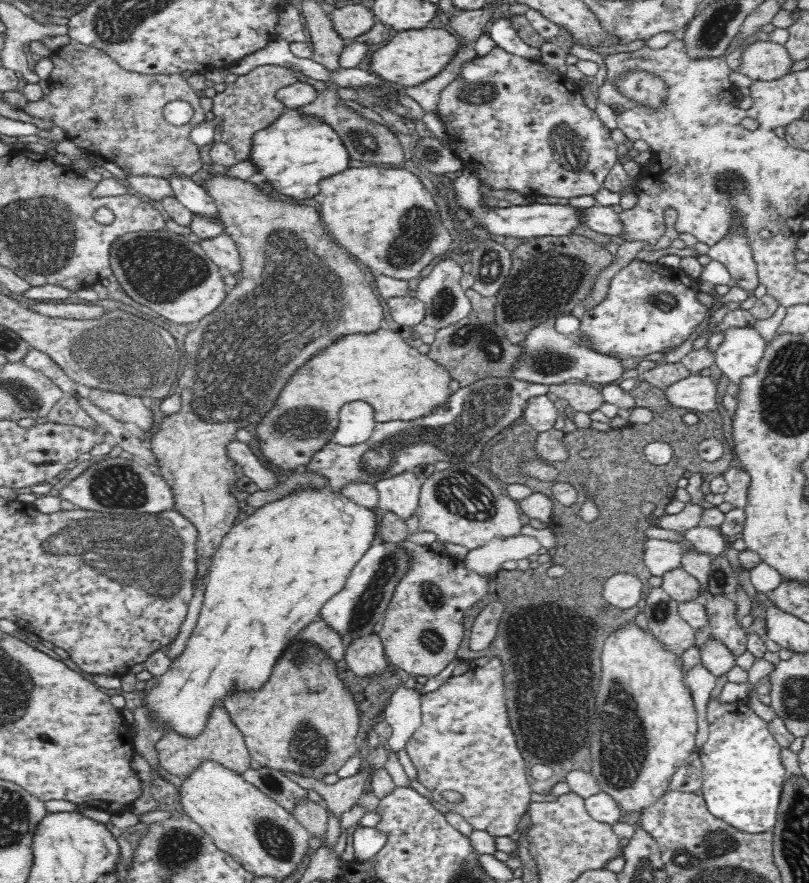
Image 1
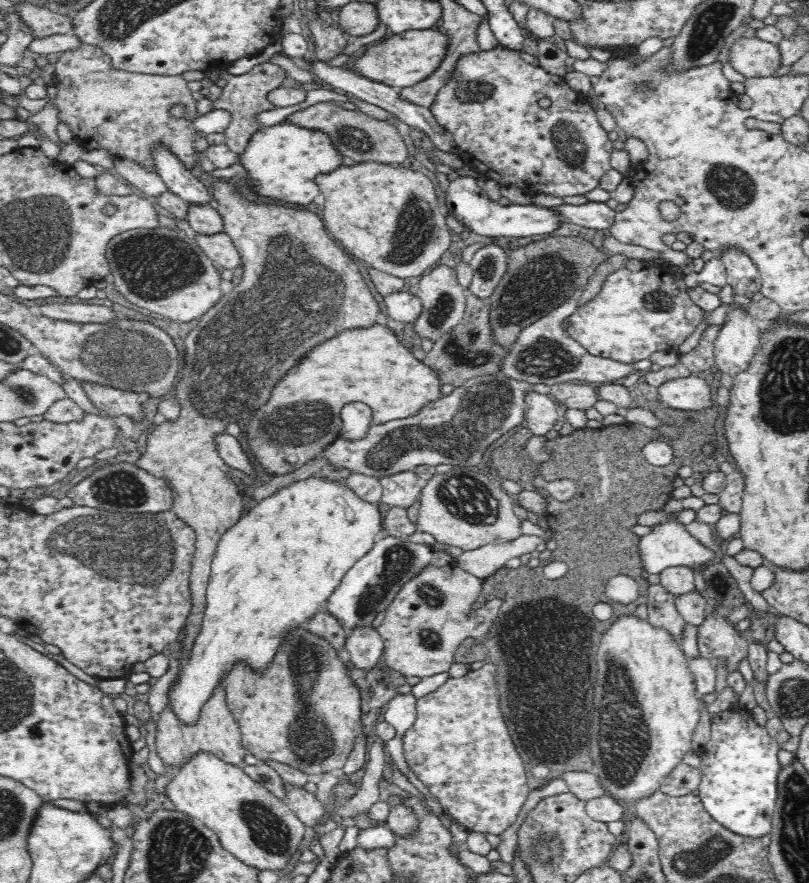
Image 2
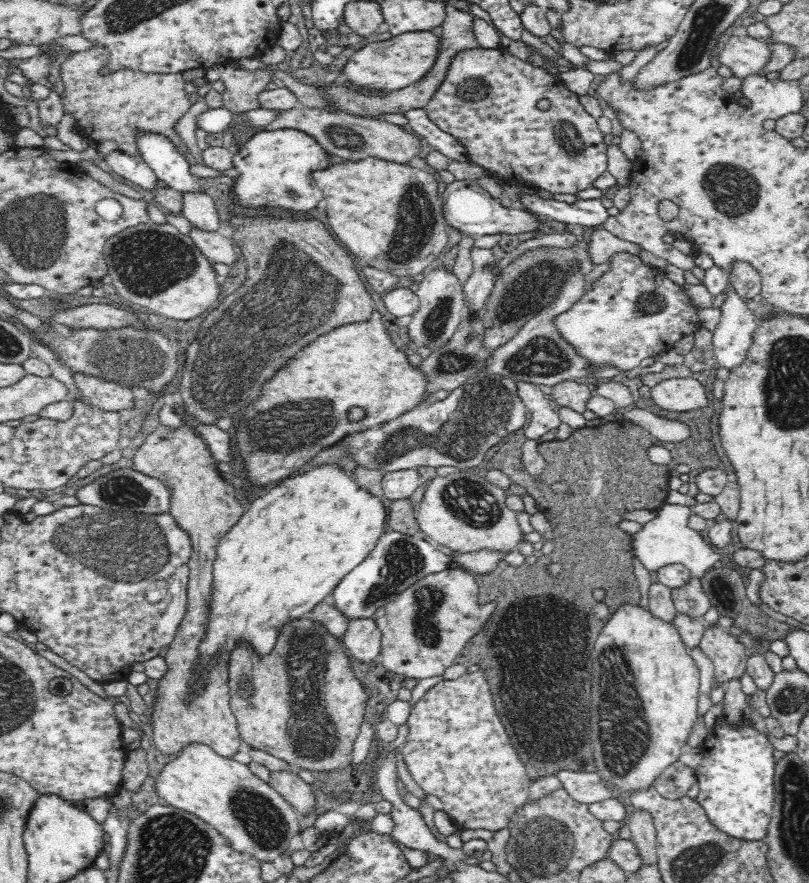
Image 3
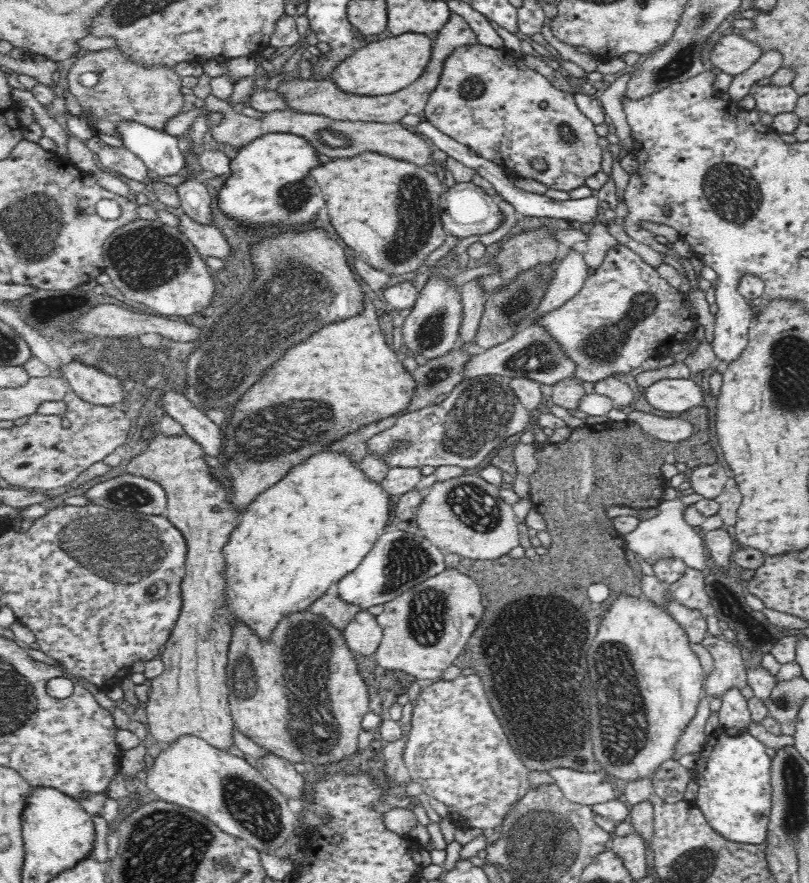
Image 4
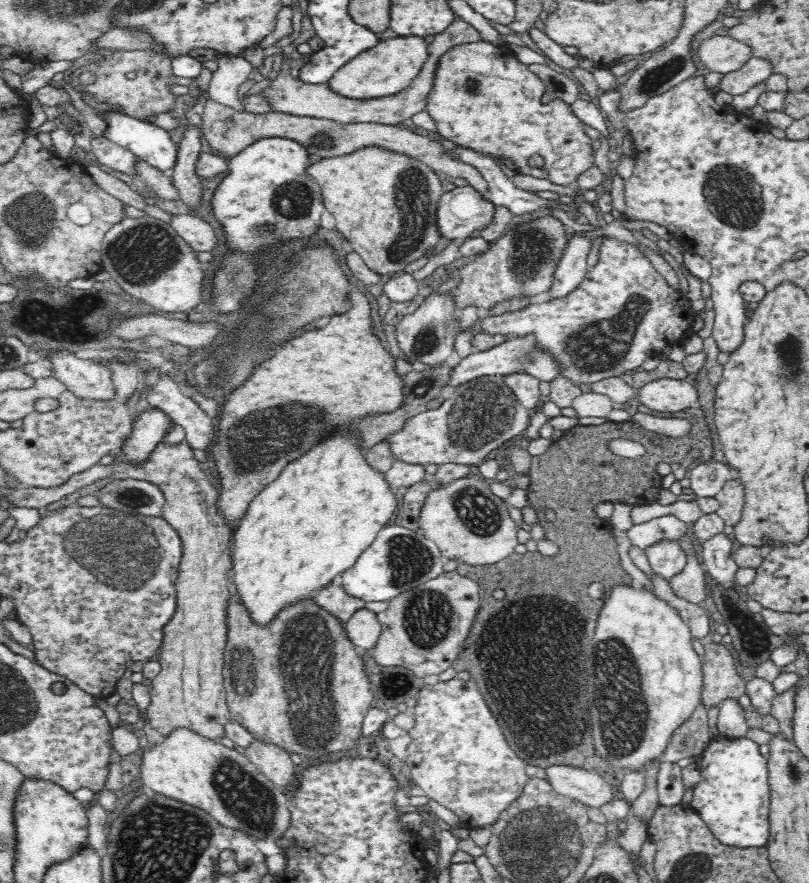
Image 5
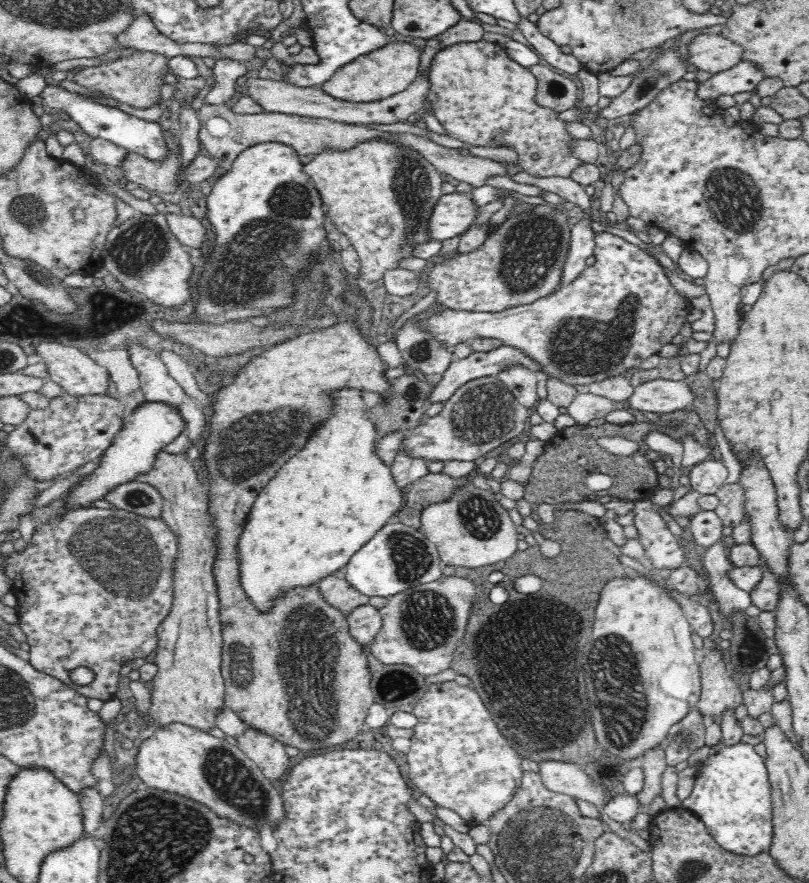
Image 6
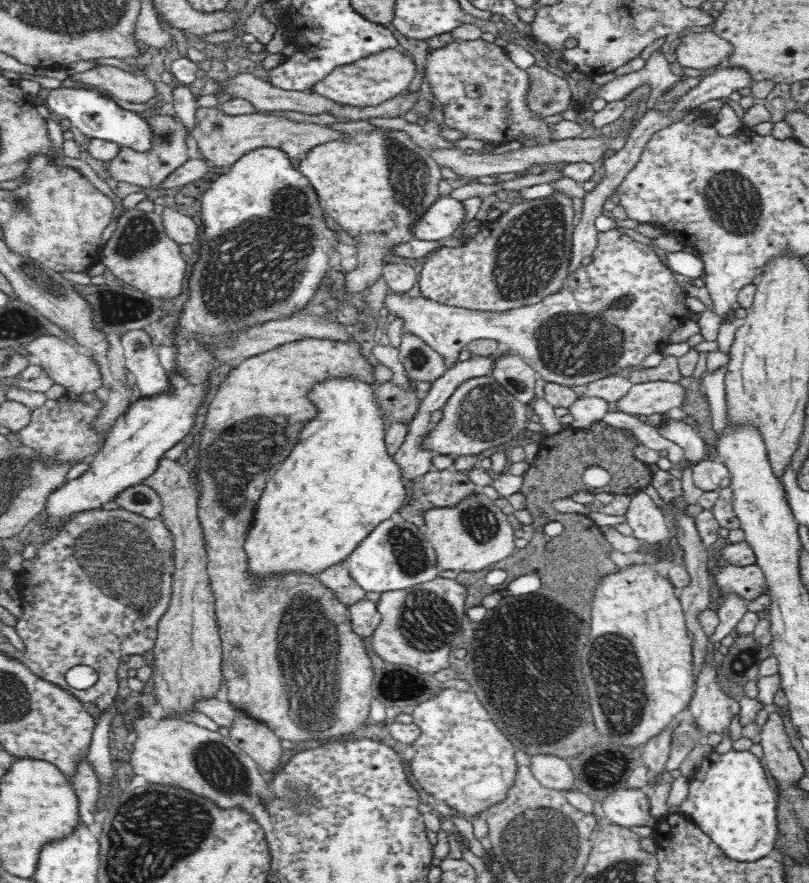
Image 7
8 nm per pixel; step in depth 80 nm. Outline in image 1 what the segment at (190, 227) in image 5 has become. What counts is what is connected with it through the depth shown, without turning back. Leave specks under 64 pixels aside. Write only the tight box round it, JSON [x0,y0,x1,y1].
[198,233,241,274]

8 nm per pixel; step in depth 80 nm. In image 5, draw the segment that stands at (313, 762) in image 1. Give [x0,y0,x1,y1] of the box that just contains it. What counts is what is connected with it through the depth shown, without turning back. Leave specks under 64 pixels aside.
[223,594,375,759]

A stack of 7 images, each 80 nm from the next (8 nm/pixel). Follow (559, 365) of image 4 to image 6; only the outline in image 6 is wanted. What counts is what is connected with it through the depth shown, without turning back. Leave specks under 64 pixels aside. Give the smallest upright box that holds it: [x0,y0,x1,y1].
[428,344,541,405]

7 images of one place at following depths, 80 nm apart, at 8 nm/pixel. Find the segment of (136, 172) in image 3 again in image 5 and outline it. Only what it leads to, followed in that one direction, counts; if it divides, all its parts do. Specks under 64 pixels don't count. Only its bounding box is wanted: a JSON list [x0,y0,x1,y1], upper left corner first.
[91,136,136,177]

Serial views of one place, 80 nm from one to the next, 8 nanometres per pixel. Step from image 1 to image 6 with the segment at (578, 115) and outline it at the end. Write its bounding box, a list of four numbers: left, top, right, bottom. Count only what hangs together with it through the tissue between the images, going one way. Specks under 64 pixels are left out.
[426,40,582,178]

